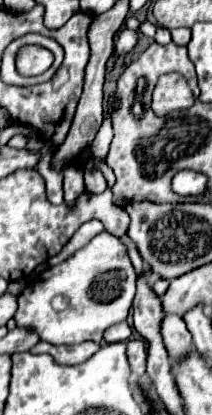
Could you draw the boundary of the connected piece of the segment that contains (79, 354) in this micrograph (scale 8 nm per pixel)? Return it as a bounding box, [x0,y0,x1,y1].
[30,341,100,365]

